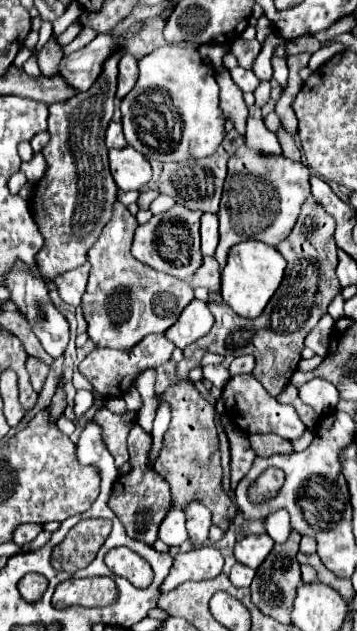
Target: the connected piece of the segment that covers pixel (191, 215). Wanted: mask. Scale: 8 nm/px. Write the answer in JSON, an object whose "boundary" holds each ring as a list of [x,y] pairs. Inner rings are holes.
{"boundary":[[[175,204],[169,212],[153,216],[147,224],[141,224],[135,232],[133,240],[133,256],[147,266],[153,266],[155,270],[161,270],[165,274],[173,274],[185,282],[195,274],[197,266],[203,262],[201,254],[201,238],[199,238],[199,210],[189,210],[181,204]]]}

